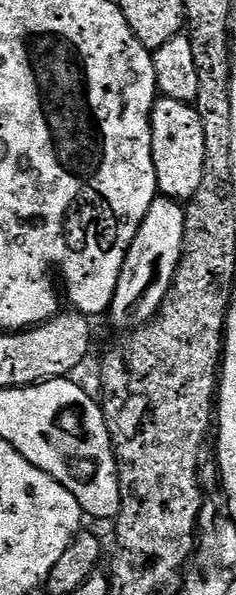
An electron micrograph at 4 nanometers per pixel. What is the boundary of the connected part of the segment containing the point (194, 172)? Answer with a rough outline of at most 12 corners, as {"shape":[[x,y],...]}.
{"shape":[[159,98],[150,115],[158,191],[185,202],[204,174],[194,104]]}

